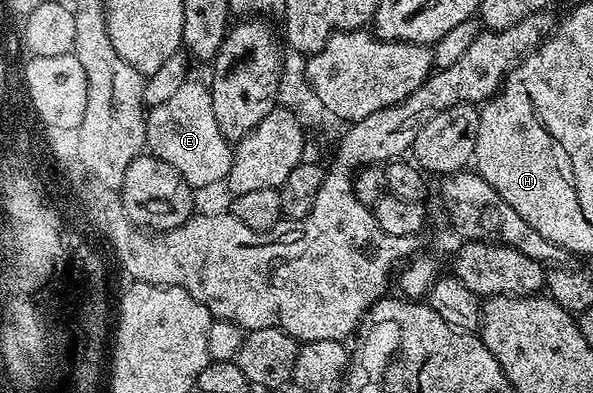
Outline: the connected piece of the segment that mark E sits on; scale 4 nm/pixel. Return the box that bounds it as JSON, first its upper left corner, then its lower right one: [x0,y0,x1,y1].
[144,82,233,189]

